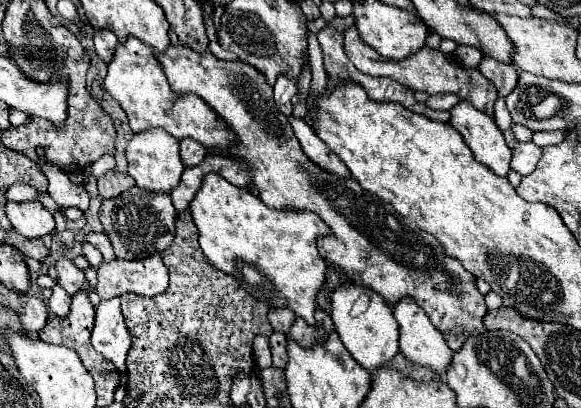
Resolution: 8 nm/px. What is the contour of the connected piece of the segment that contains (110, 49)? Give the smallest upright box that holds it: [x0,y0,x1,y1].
[94,30,118,62]

